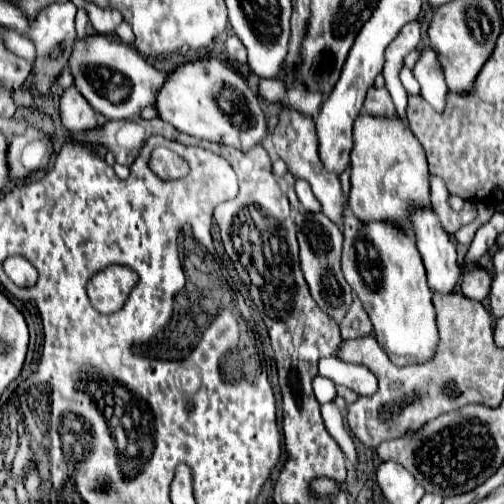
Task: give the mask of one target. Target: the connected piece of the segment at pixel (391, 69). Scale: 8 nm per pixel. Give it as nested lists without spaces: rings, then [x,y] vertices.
[[[409,22],[407,26],[403,26],[403,30],[397,34],[397,38],[395,38],[395,40],[387,46],[387,50],[385,50],[385,66],[383,66],[385,88],[389,90],[389,94],[391,94],[391,98],[393,98],[393,104],[395,104],[395,108],[397,108],[397,114],[403,118],[403,122],[405,122],[405,124],[407,124],[407,120],[405,120],[407,92],[405,92],[405,88],[403,88],[401,80],[399,80],[399,72],[401,72],[401,68],[403,68],[403,58],[405,58],[411,50],[415,50],[415,46],[419,44],[419,38],[421,38],[421,32],[419,32],[419,22]]]

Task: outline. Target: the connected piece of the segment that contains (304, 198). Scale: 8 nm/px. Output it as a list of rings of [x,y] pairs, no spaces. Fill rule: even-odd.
[[[297,180],[295,192],[297,192],[297,196],[299,196],[301,206],[303,206],[307,212],[321,212],[321,204],[315,200],[315,196],[313,196],[309,184],[305,184],[305,180]]]

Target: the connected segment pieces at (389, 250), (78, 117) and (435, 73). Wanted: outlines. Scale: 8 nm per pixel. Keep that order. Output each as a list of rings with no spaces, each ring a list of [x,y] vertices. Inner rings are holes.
[[[347,210],[343,216],[341,268],[345,280],[363,302],[363,308],[373,322],[375,338],[389,358],[397,366],[429,360],[437,346],[435,310],[421,254],[411,234],[387,220],[363,222]]]
[[[69,86],[59,102],[59,112],[61,112],[61,122],[67,130],[89,130],[105,124],[107,119],[97,114],[89,102],[77,92],[77,88]]]
[[[423,48],[421,56],[413,68],[413,74],[417,78],[417,82],[421,84],[421,96],[437,110],[441,112],[441,108],[445,106],[445,96],[447,96],[447,84],[443,78],[443,68],[437,60],[437,54],[433,48]]]

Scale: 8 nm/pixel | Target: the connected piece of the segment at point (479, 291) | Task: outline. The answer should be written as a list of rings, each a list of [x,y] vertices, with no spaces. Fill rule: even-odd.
[[[471,268],[461,280],[461,292],[469,300],[483,302],[489,294],[489,272],[481,268]]]

